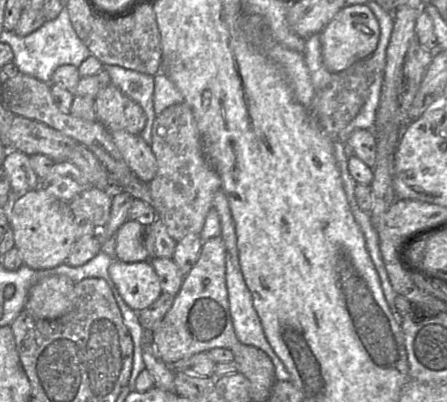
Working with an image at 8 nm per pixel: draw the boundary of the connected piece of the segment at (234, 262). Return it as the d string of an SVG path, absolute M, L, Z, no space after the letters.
M221 187L220 190L218 190L214 194L213 207L217 210L220 218L220 236L223 239L226 248L226 286L229 301L229 311L231 314L232 325L236 337L241 343L258 348L269 356L275 368L276 381L290 380L290 375L285 365L276 355L273 348L267 341L261 324L261 320L254 308L251 293L246 285L243 274L241 272L235 224L229 207L227 196Z

